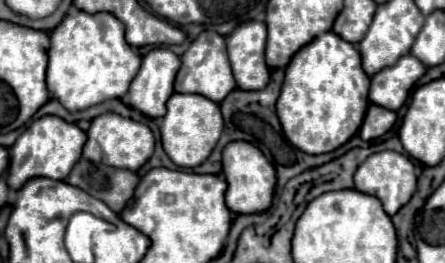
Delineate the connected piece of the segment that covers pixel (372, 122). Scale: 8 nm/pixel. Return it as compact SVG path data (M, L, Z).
M370 104L366 118L364 118L364 124L360 128L360 138L362 140L374 140L374 138L386 134L394 122L396 122L396 114L392 110Z

